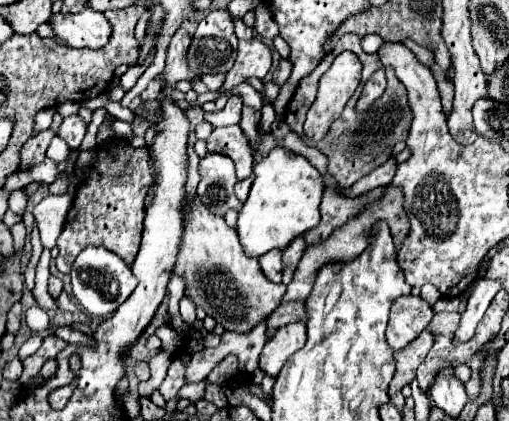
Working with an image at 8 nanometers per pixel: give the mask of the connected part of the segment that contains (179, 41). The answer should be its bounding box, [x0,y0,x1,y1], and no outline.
[163,28,199,86]

